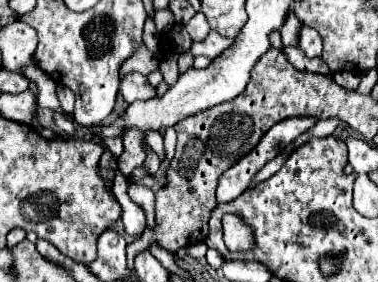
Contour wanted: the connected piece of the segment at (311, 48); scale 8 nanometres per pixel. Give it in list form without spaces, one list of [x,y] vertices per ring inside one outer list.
[[[301,26],[299,28],[299,36],[297,36],[297,46],[309,56],[321,56],[321,36],[317,30],[309,28],[309,26]]]

